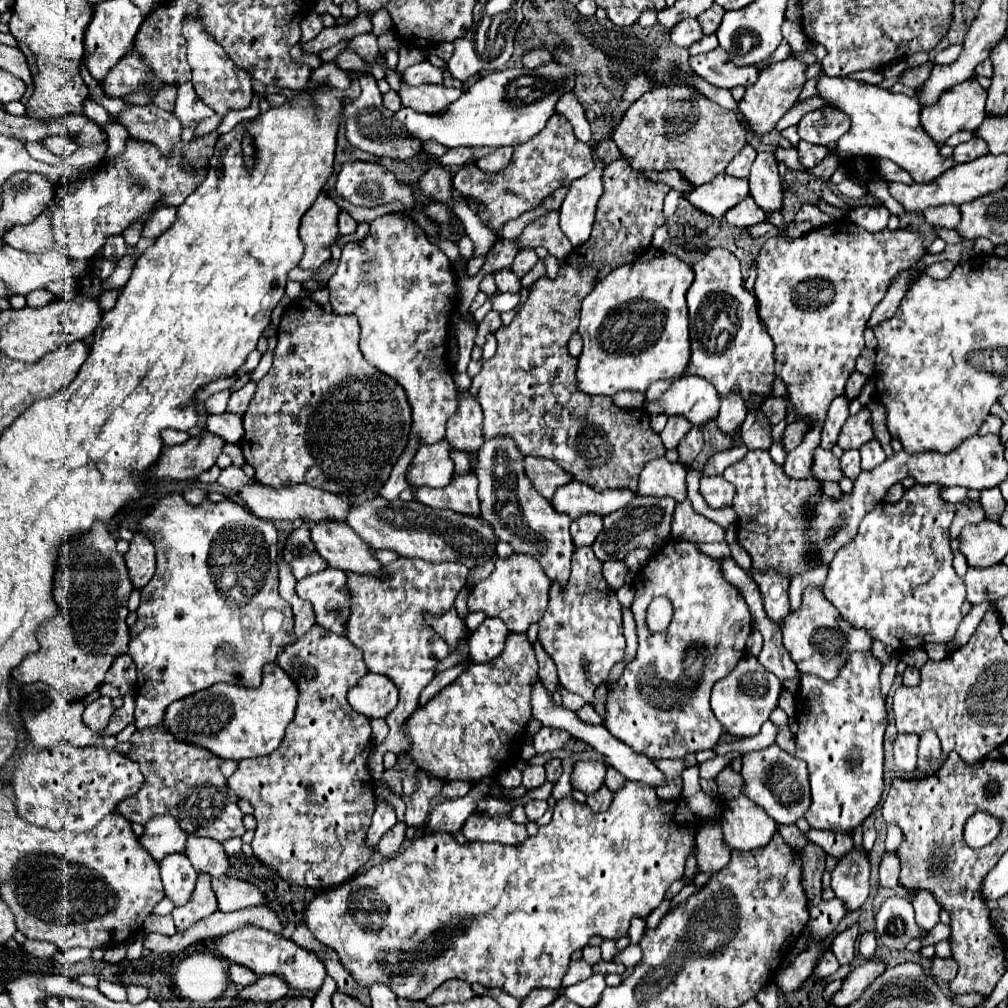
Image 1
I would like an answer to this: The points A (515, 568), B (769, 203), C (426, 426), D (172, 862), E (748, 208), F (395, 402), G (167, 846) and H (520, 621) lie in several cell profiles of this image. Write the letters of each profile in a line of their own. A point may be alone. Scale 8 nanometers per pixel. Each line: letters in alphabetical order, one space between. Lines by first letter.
A H
B
C
D
E
F
G

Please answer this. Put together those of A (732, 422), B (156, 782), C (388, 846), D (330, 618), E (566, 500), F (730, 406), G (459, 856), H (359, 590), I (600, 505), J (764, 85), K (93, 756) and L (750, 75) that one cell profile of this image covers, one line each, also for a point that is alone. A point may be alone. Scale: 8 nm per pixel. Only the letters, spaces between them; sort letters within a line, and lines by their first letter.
A F
B
C
D
E I
G
H
J
K
L

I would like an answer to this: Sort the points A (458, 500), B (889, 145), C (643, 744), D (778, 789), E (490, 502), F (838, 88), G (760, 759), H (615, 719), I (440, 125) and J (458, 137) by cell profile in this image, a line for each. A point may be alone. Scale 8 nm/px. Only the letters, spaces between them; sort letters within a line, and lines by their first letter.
A
B F
C H
D G
E
I J

